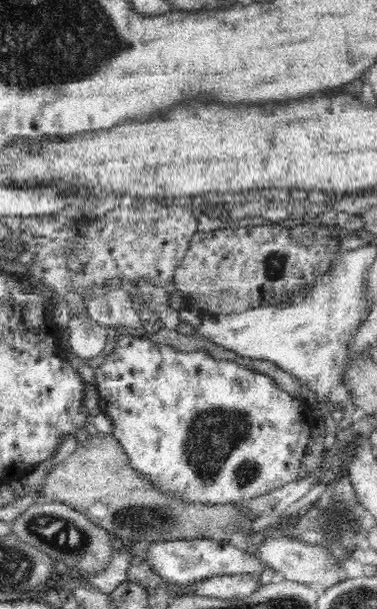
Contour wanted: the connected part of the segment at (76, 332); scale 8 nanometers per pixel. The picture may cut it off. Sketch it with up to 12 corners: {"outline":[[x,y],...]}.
{"outline":[[71,316],[68,342],[81,362],[109,349],[106,327]]}

